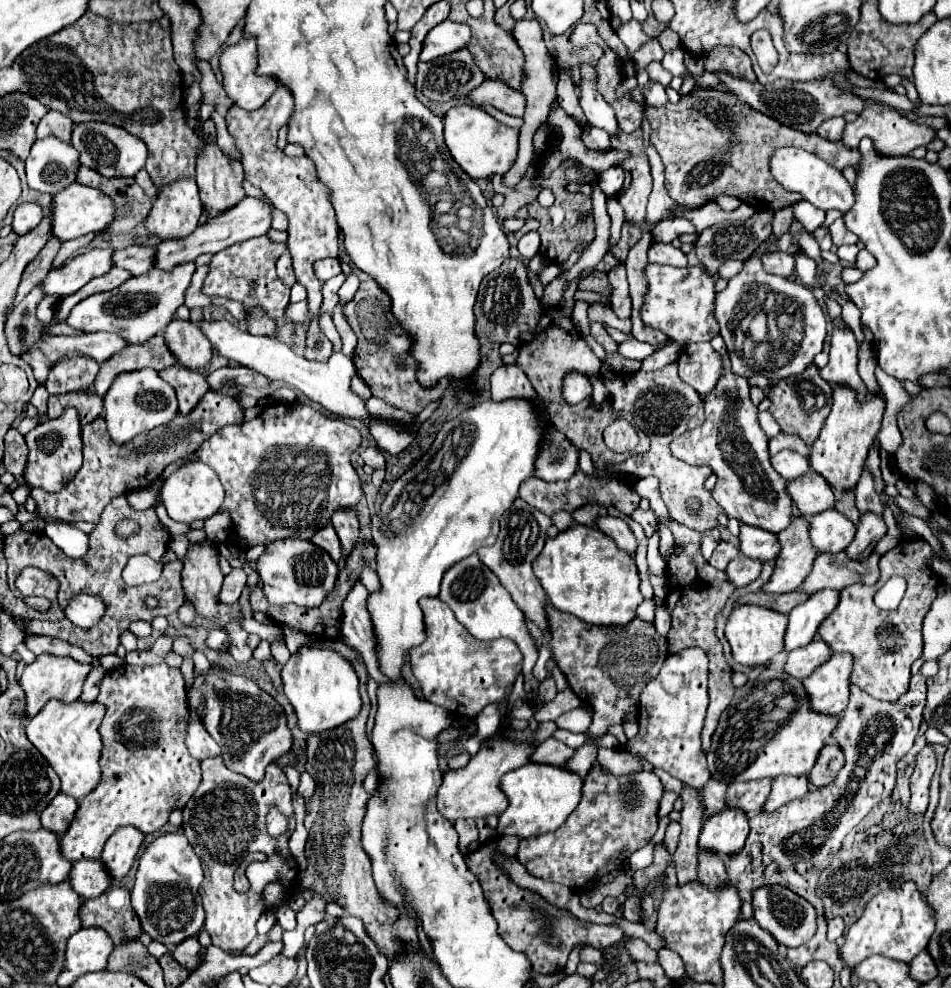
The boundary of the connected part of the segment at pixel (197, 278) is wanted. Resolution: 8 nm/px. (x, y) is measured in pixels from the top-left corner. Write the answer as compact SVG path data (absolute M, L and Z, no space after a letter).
M207 264L199 266L197 274L193 274L193 282L191 282L189 290L187 290L187 300L185 300L187 308L205 308L212 305L211 298L201 292L201 286L203 286L203 280L207 278L207 274L209 274L209 266Z

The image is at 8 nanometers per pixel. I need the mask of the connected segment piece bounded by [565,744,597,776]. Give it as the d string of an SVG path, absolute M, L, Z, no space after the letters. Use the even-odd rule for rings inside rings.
M585 744L585 746L577 748L571 764L567 764L565 768L571 768L573 772L579 772L579 776L585 776L591 770L591 766L595 764L595 760L597 760L597 748L591 744Z

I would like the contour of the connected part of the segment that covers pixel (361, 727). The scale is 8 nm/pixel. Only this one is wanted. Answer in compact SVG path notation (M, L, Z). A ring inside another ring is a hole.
M326 640L319 645L332 648L343 658L351 660L361 680L363 710L355 720L351 720L351 724L343 728L335 728L335 732L311 734L307 738L305 770L313 776L317 788L307 804L307 814L305 814L305 828L309 832L305 844L307 868L299 872L299 886L317 892L327 902L335 902L341 908L345 908L347 914L361 918L365 924L365 932L375 940L375 946L387 960L395 962L397 958L403 956L405 948L409 946L413 946L427 960L431 960L431 956L421 948L421 942L417 938L417 924L415 920L411 920L411 910L397 910L391 908L389 904L383 904L375 888L375 882L371 880L371 862L367 860L367 854L359 844L365 802L371 798L371 794L363 790L363 778L377 764L373 758L373 744L365 732L365 722L369 714L369 696L365 692L365 678L367 678L365 664L359 658L359 652L355 652L341 640Z

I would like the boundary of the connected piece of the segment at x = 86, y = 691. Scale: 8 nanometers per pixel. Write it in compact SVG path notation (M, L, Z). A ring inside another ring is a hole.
M97 666L97 668L93 668L93 672L87 676L87 680L85 680L85 686L83 686L83 696L79 698L79 700L87 700L87 702L93 702L95 698L97 698L97 694L99 694L99 684L101 684L101 680L103 680L103 676L105 676L107 672L105 672L105 668L103 666Z

